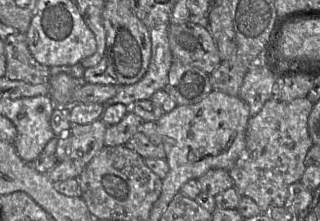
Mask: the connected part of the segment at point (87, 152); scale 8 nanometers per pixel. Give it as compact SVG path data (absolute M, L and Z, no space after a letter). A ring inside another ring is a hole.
M102 119L88 124L72 124L64 134L57 136L57 161L71 161L83 171L94 156L105 147L106 128L107 125Z

